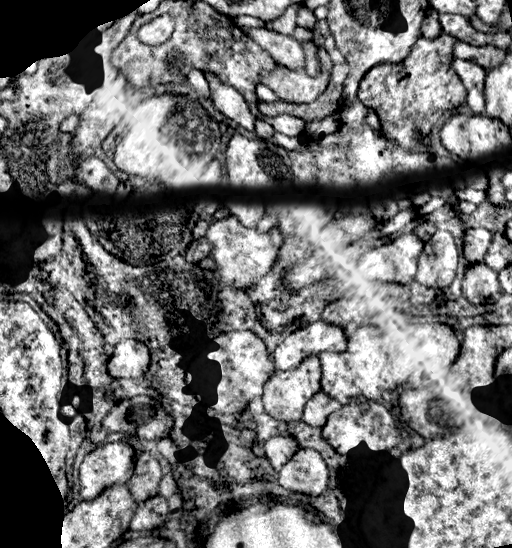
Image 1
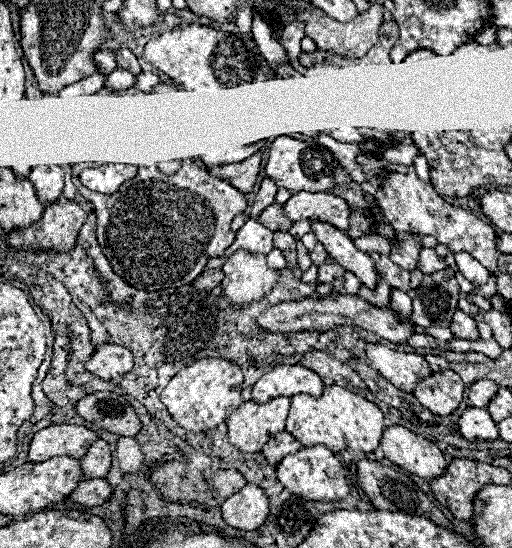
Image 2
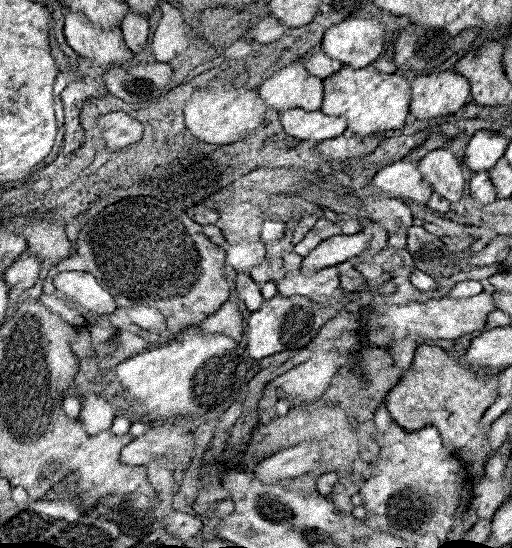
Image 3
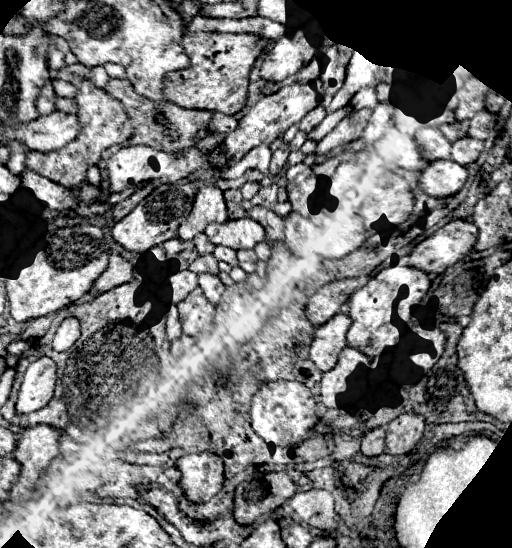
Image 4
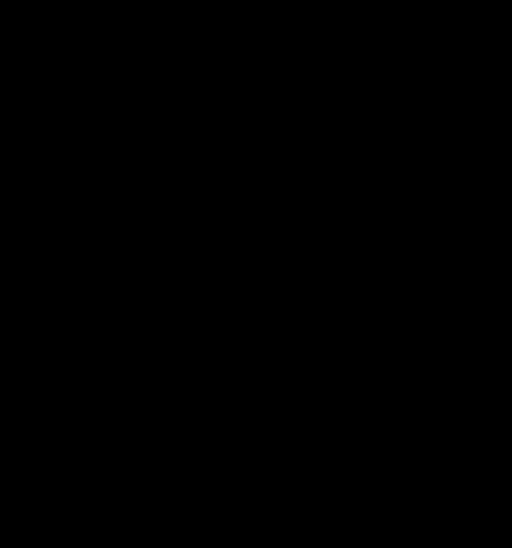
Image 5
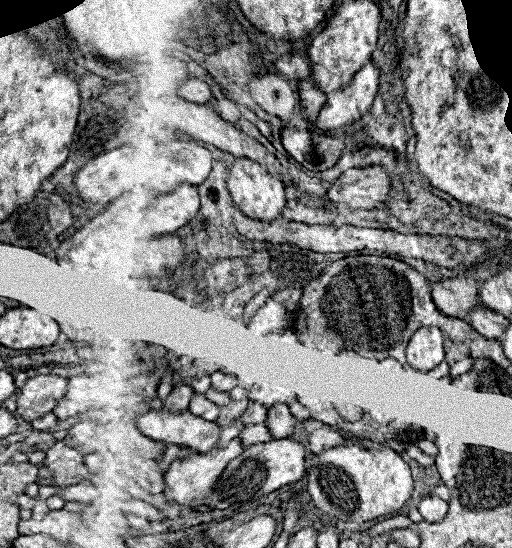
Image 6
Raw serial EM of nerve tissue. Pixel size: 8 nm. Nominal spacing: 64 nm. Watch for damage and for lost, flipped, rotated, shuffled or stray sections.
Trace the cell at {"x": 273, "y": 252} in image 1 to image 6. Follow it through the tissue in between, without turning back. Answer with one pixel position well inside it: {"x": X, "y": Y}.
{"x": 273, "y": 317}

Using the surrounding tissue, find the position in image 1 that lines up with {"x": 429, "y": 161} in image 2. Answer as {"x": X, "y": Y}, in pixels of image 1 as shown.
{"x": 379, "y": 119}

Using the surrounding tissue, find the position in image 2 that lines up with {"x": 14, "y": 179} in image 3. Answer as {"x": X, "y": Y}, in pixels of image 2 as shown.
{"x": 14, "y": 285}

